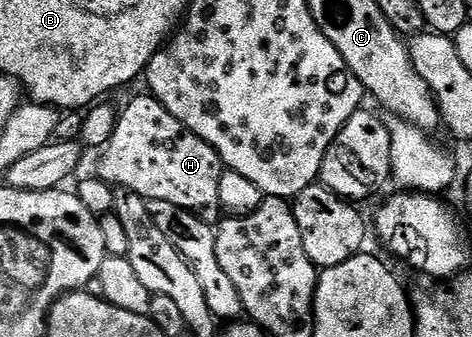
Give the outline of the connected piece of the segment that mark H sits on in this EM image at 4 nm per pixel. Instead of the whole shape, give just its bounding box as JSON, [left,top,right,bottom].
[99,93,226,225]

